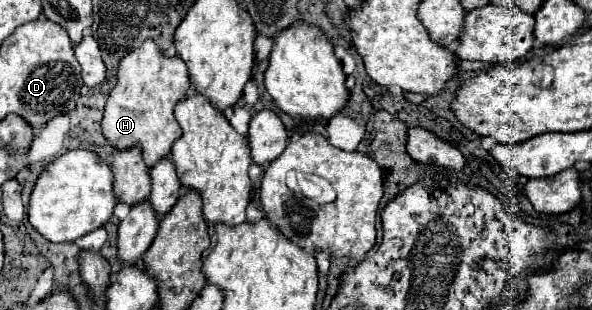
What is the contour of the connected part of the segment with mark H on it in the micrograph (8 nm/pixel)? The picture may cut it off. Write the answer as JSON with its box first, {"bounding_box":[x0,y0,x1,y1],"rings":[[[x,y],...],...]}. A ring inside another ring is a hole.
{"bounding_box":[103,41,189,169],"rings":[[[143,41],[133,53],[121,59],[117,71],[117,85],[113,87],[103,113],[103,135],[115,151],[139,147],[145,165],[151,169],[155,163],[171,153],[173,143],[181,137],[181,127],[175,119],[175,105],[189,93],[189,75],[179,57],[165,57],[153,41]]]}

